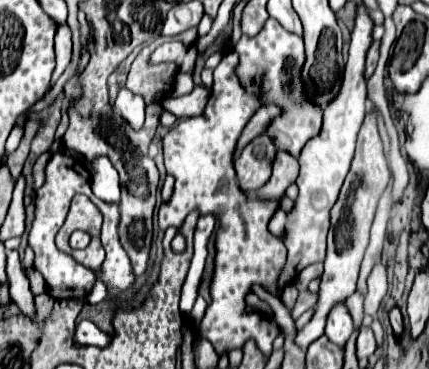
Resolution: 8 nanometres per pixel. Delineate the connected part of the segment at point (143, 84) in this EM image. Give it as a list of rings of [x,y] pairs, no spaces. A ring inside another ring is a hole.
[[[159,37],[155,39],[153,43],[149,43],[133,61],[131,65],[131,71],[129,71],[129,77],[127,77],[127,89],[131,93],[141,93],[145,95],[145,101],[147,105],[153,101],[153,97],[157,93],[171,93],[173,89],[173,81],[175,81],[175,63],[159,63],[159,65],[153,65],[149,63],[149,55],[161,45],[165,43],[167,39],[165,37]]]

